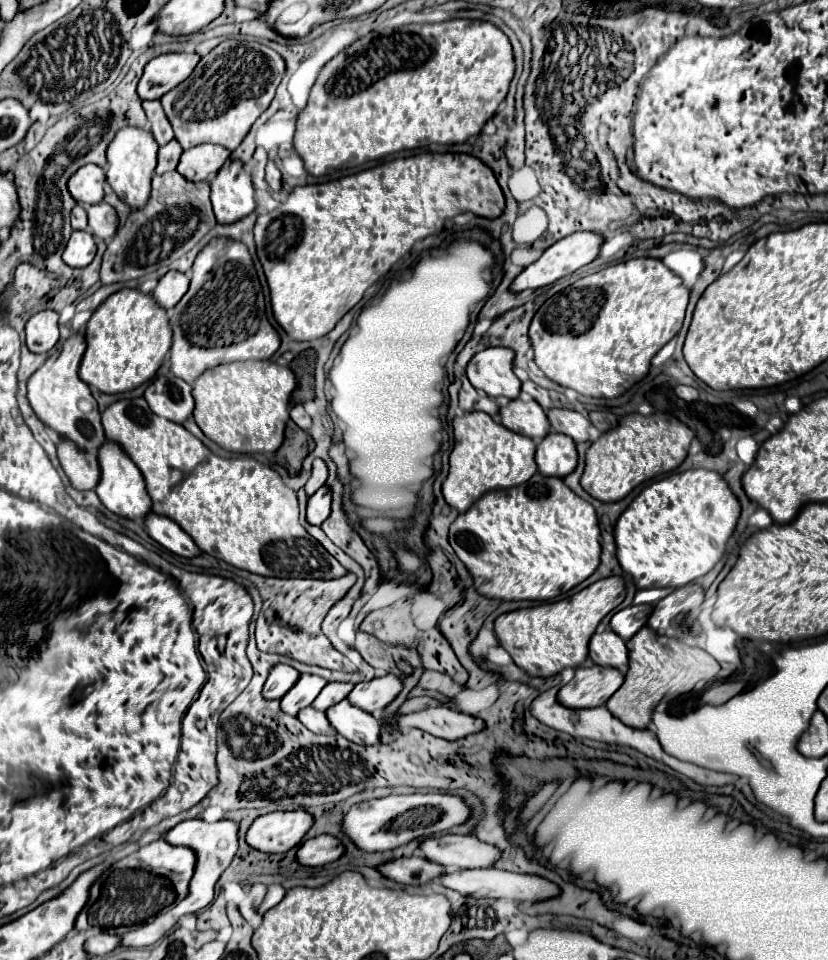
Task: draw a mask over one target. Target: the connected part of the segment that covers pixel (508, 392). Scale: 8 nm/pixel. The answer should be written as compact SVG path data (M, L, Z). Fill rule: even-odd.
M485 348L477 352L467 364L467 378L487 396L517 398L521 390L519 378L511 370L513 352L509 348Z

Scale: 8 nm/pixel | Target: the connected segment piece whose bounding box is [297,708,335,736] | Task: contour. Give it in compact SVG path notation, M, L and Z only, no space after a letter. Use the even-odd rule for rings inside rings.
M305 708L303 712L299 712L297 718L301 720L301 724L305 724L315 734L325 734L325 736L335 734L335 728L329 724L325 712L319 712L315 708Z

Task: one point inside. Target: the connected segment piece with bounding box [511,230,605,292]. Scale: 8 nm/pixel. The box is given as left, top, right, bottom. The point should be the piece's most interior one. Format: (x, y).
(570, 253)

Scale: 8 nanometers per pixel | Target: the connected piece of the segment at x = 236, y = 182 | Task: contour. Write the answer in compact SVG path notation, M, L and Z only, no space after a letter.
M229 160L219 170L219 174L215 176L215 180L211 182L211 204L213 204L213 212L215 212L215 218L217 218L217 224L233 224L233 222L245 218L247 214L251 214L255 210L251 176L243 174L241 162Z

